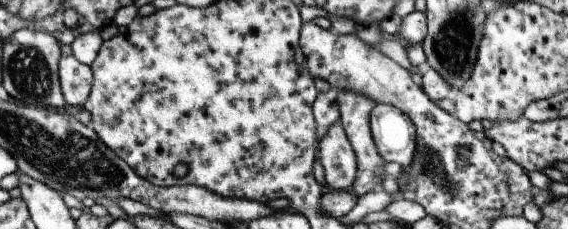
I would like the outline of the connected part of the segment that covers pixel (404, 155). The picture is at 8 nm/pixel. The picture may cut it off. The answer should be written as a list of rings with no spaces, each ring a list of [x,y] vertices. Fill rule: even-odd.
[[[376,104],[371,110],[370,128],[376,148],[385,162],[411,166],[417,146],[415,124],[402,110],[388,104]]]

